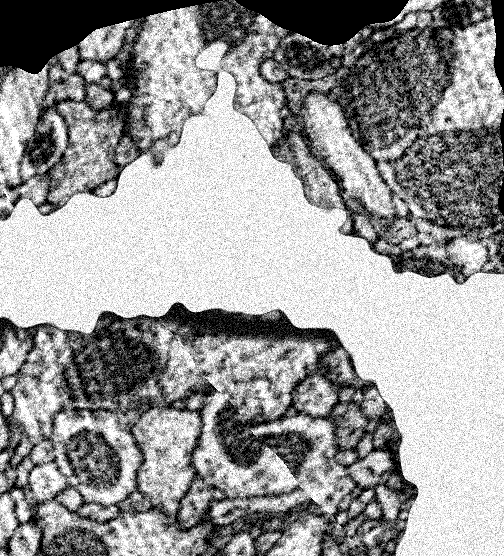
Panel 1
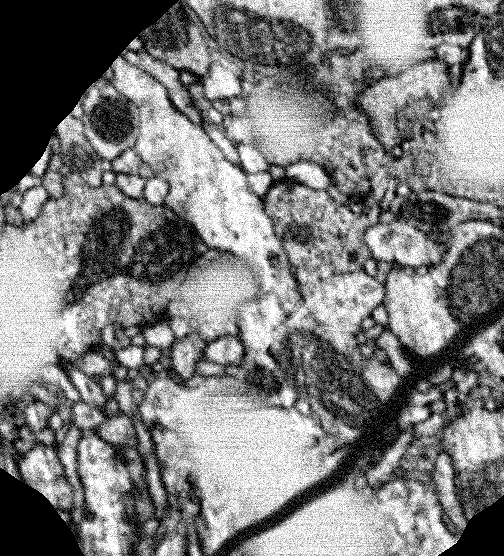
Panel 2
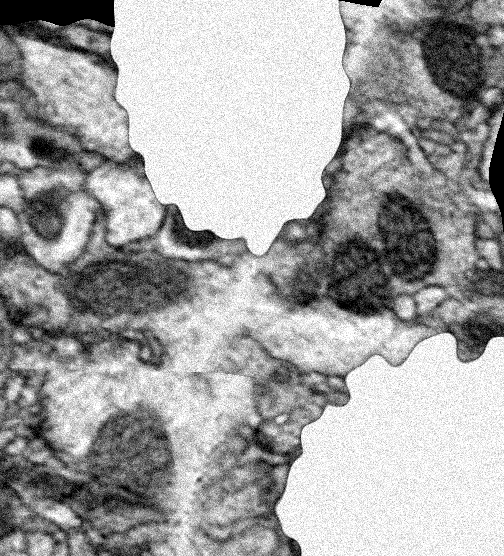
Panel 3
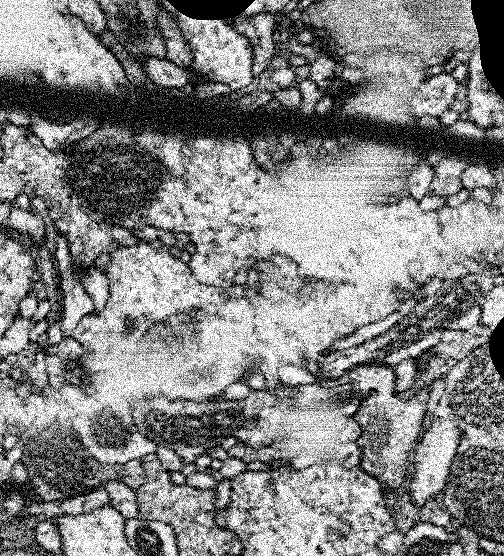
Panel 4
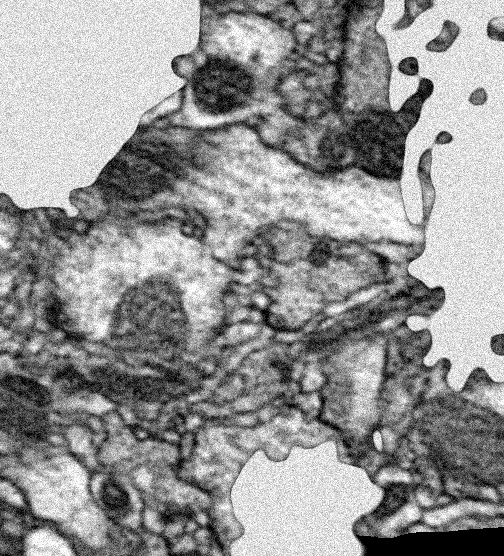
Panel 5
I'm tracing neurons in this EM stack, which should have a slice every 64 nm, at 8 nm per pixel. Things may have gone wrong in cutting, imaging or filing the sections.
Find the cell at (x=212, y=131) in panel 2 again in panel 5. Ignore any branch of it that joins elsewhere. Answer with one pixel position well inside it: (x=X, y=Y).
(x=391, y=253)

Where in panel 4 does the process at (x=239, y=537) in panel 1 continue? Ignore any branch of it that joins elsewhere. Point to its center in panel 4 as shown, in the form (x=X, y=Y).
(x=166, y=75)

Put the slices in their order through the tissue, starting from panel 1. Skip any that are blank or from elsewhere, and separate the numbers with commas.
1, 4, 5, 3, 2

